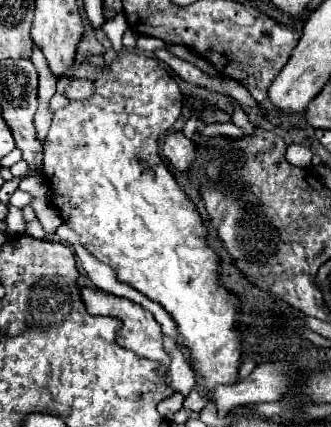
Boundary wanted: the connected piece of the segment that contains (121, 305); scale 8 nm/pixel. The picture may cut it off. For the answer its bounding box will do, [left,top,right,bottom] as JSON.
[79,286,169,374]

